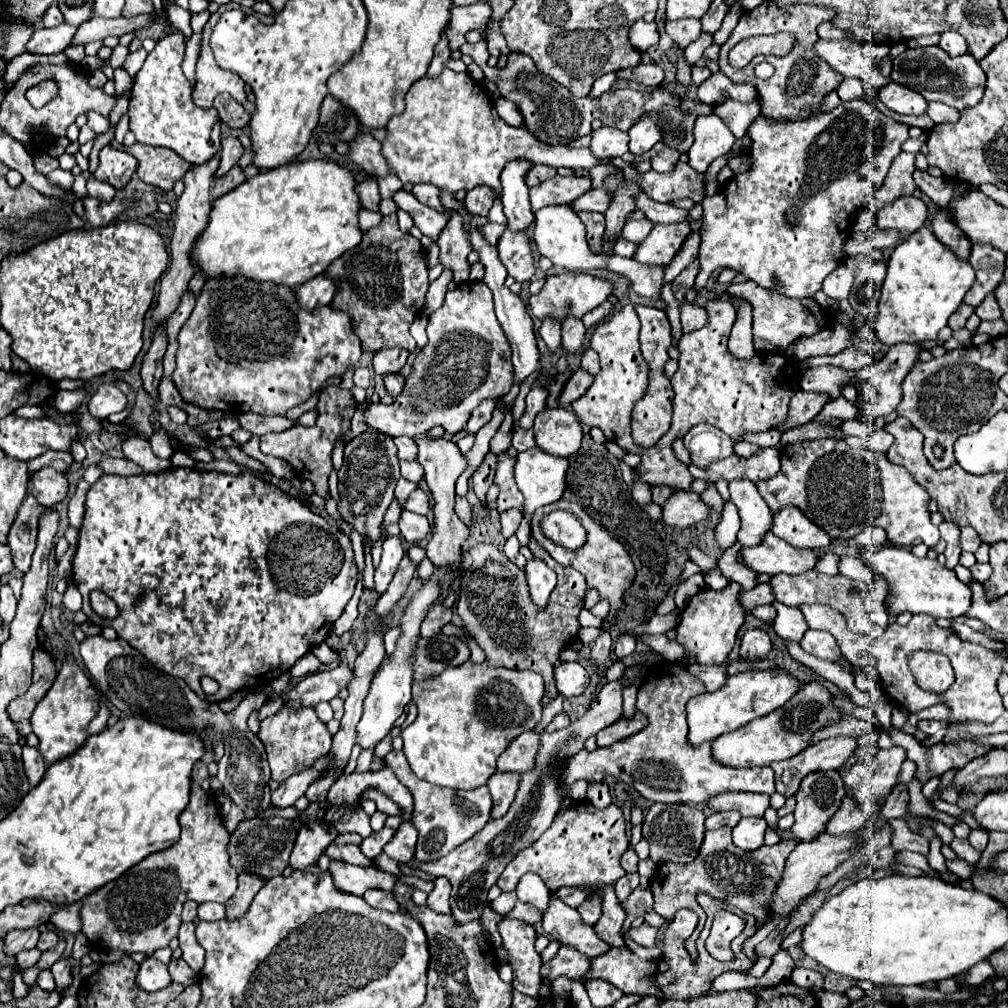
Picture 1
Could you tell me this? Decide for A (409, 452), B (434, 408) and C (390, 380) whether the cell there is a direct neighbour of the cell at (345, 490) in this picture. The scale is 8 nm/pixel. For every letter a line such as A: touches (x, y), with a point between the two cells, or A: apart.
A: touches (396, 448)
B: touches (382, 433)
C: apart

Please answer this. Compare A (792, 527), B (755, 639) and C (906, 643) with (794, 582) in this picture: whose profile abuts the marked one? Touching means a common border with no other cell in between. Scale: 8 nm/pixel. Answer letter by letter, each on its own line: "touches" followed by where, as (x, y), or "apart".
A: apart
B: apart
C: touches (826, 605)

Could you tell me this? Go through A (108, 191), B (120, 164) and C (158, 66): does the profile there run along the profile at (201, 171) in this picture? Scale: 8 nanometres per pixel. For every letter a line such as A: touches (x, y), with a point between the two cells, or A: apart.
A: apart
B: apart
C: touches (206, 160)

